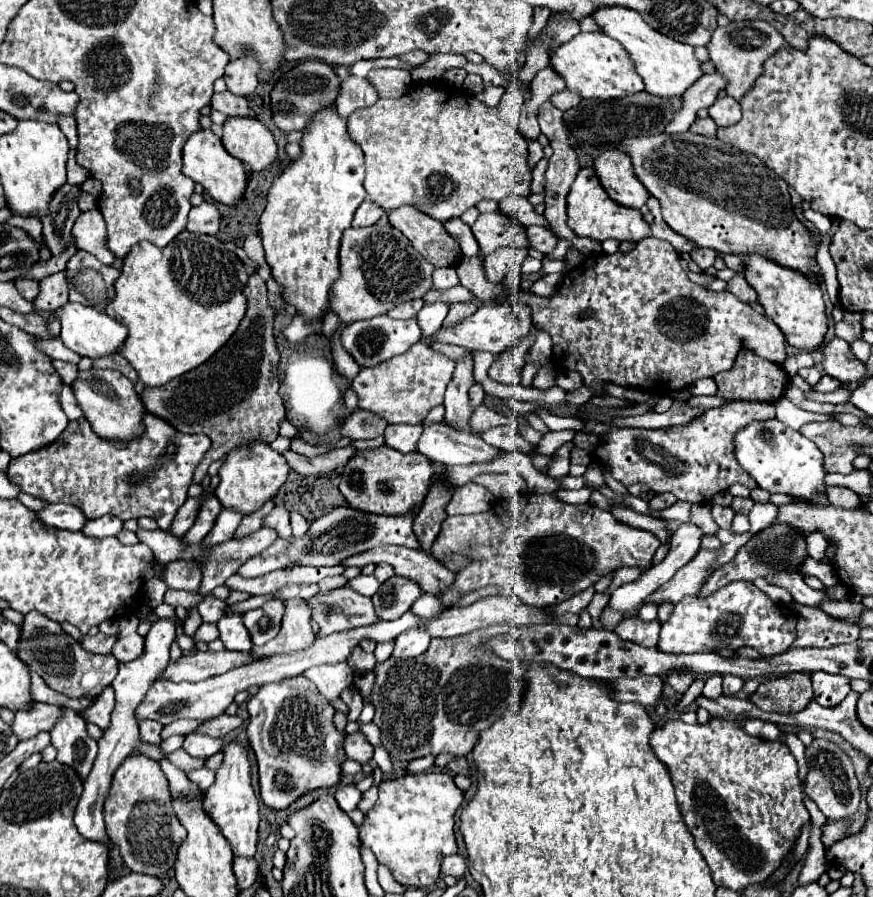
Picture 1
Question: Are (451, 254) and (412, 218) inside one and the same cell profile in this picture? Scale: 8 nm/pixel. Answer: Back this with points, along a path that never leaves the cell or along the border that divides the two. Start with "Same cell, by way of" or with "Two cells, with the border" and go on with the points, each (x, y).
Same cell, by way of (443, 243), (426, 237)

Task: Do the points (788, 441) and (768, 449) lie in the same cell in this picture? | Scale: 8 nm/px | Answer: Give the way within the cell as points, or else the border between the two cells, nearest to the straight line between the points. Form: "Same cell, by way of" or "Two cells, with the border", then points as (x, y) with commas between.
Same cell, by way of (777, 458)

